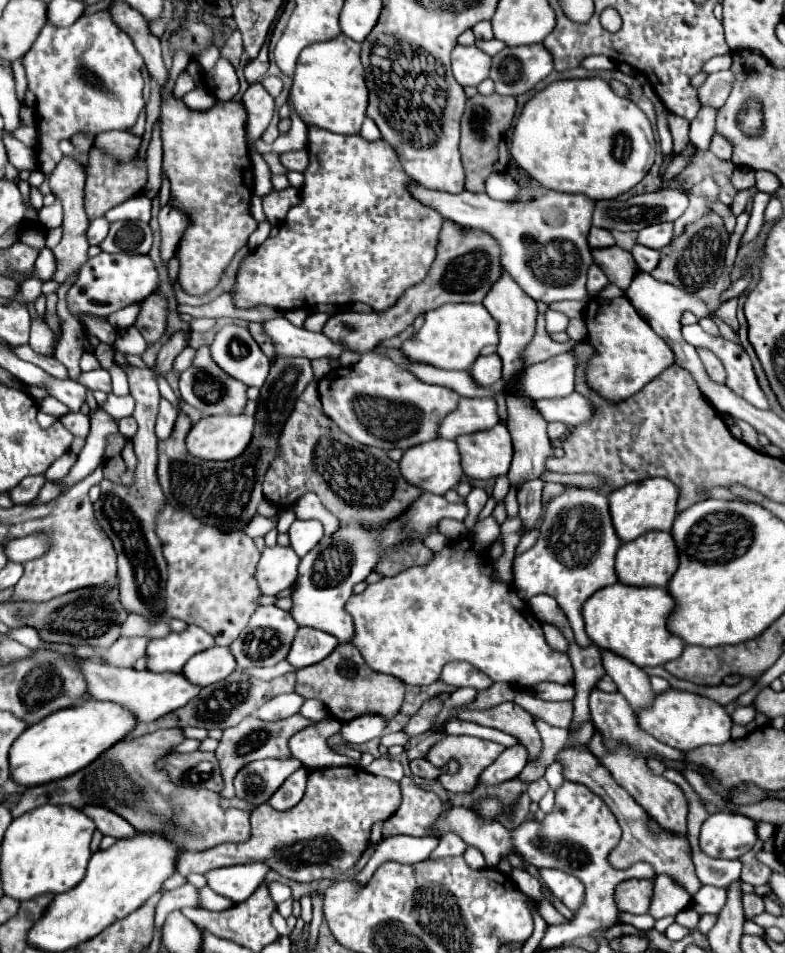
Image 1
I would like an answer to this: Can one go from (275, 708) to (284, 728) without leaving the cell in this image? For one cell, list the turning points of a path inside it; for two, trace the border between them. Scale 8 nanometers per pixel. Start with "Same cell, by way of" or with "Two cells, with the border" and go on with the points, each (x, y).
Two cells, with the border (254, 714), (254, 716), (259, 716), (259, 719), (278, 721), (300, 712)

